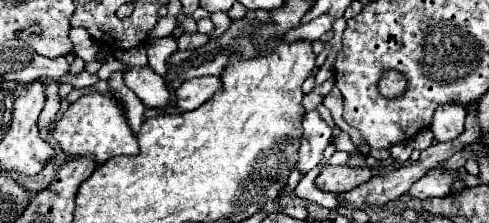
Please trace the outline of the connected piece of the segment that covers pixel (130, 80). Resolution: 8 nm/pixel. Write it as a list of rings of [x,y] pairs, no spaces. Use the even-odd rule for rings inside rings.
[[[150,66],[126,68],[124,84],[148,106],[164,108],[170,102],[170,92],[166,82]]]

